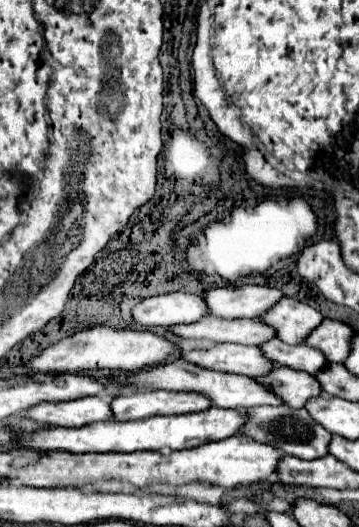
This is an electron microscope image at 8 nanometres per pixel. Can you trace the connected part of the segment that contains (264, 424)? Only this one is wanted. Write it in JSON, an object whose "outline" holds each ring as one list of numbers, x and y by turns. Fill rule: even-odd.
{"outline":[[253,406,253,408,237,408,237,410,247,418,241,428,241,434,253,438,255,442,271,444,273,448,277,446,283,454,291,454,303,460,315,460,327,454,325,446,329,444,331,434,323,426,317,426,317,422,309,418,309,412,305,408,293,410,289,406]]}

